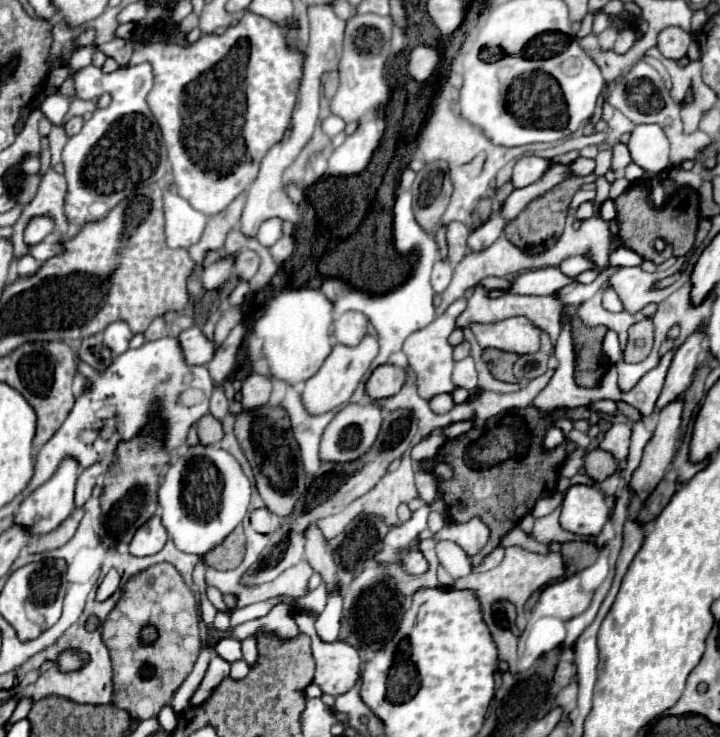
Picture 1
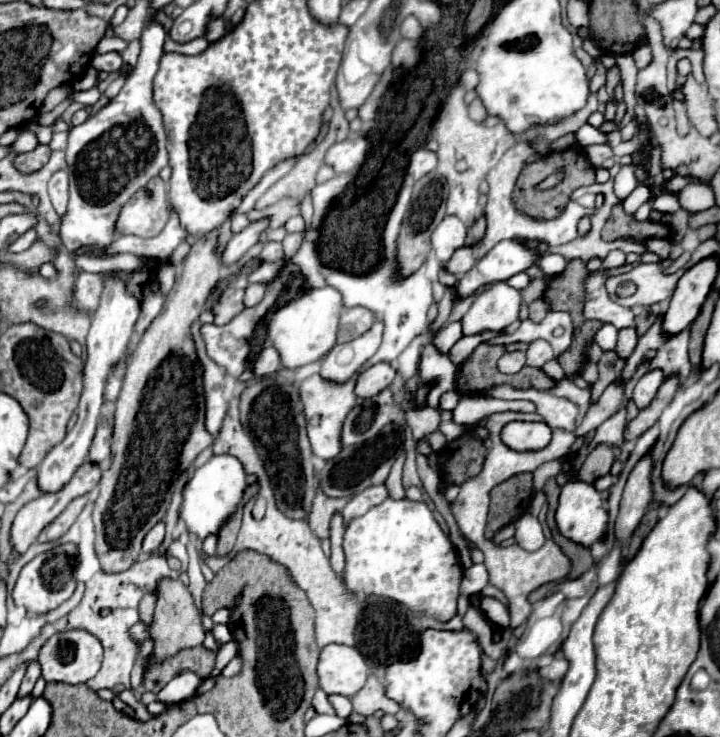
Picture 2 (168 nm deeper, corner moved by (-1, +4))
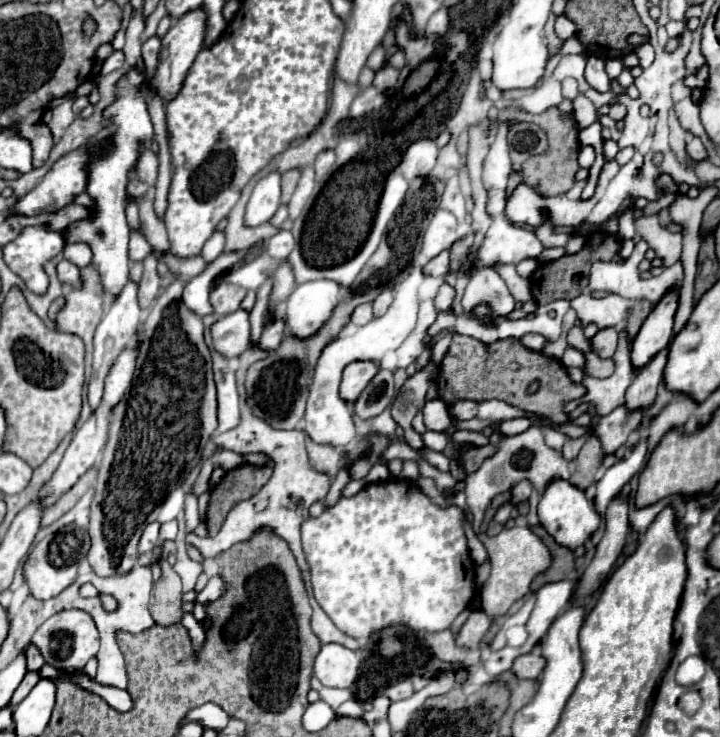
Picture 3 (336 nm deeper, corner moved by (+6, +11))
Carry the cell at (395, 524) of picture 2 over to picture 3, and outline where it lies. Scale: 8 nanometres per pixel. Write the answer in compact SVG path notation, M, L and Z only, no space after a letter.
M398 478L366 484L356 496L340 498L318 518L308 518L302 524L302 550L310 566L316 602L342 632L356 640L368 640L374 632L396 624L418 632L450 628L454 618L468 608L476 590L464 518L464 508L436 506L414 482Z

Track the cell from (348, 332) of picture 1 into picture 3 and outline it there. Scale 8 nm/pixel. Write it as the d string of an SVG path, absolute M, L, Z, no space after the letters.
M362 304L362 306L358 306L358 308L354 310L350 322L356 324L356 326L362 326L362 324L368 324L372 318L374 318L374 314L372 314L372 304Z

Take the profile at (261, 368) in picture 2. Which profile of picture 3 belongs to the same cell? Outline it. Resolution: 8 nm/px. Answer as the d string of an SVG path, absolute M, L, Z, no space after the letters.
M276 318L276 320L272 320L270 324L266 324L264 326L264 332L262 332L262 336L260 336L260 346L264 348L264 350L274 350L274 348L278 348L280 346L280 342L282 342L282 338L284 338L284 320L282 318Z

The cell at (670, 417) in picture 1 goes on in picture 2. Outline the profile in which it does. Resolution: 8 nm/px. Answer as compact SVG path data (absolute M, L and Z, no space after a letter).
M651 453L641 457L635 469L631 471L619 507L619 517L615 525L617 539L627 539L639 525L641 517L645 515L647 505L653 501L651 489L651 473L653 473L653 459Z

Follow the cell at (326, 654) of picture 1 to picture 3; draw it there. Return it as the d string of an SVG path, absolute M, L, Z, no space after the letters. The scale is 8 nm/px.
M324 644L316 664L314 676L330 688L350 688L358 676L360 660L354 650L340 644Z

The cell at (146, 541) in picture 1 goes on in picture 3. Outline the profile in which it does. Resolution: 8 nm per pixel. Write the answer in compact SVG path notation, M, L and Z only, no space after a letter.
M152 522L144 528L142 532L142 538L140 538L140 544L138 544L138 552L140 554L146 554L146 552L152 552L156 546L158 546L158 530L160 530L160 524L158 522Z

